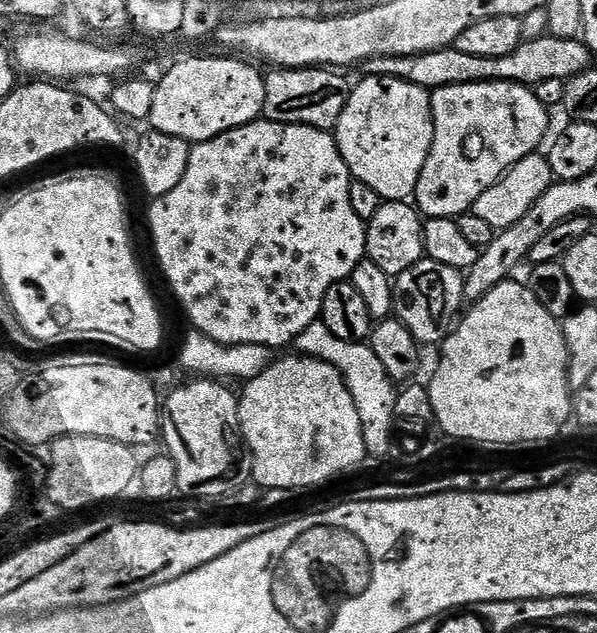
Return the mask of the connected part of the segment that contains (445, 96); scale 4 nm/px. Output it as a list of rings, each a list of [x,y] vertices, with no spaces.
[[[469,83],[433,88],[432,105],[432,149],[428,149],[428,161],[420,169],[420,181],[416,181],[412,199],[426,219],[453,219],[467,214],[473,208],[480,193],[488,193],[496,181],[516,161],[535,154],[542,142],[545,144],[546,130],[550,127],[551,112],[534,96],[529,86],[521,83]]]

